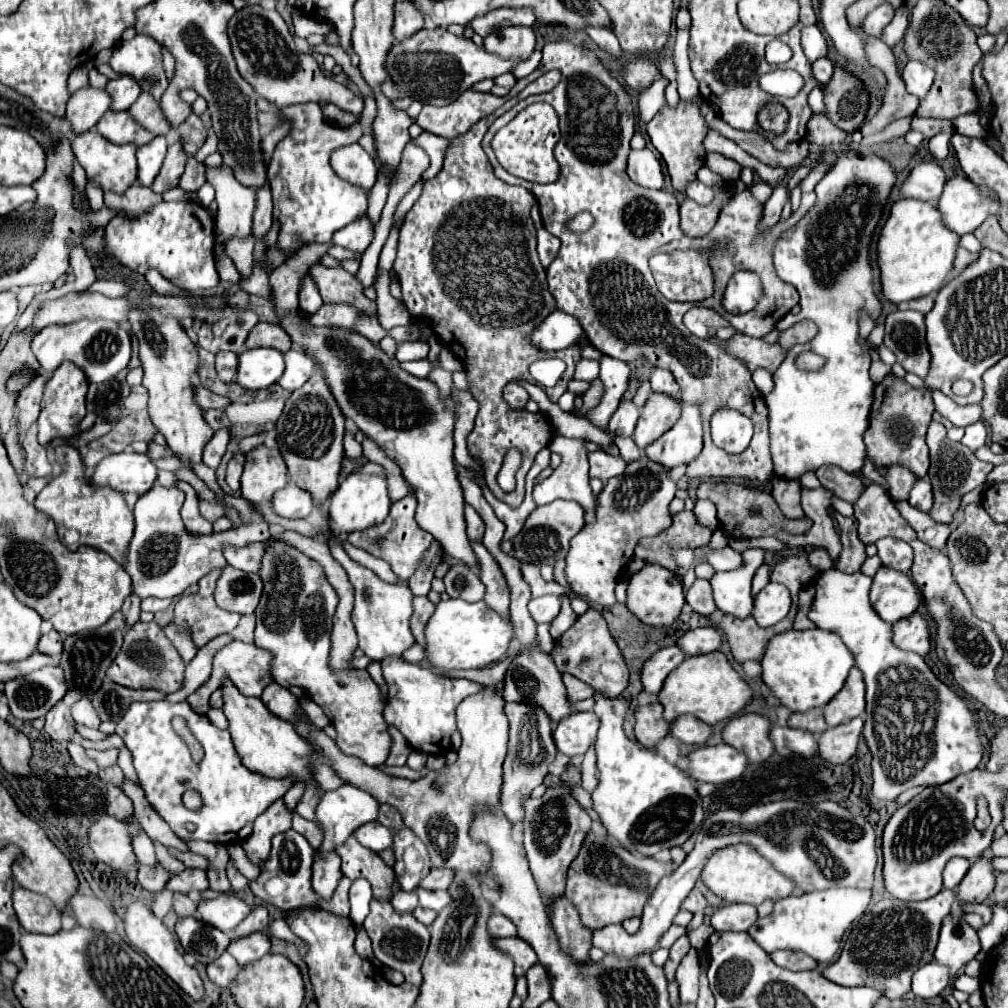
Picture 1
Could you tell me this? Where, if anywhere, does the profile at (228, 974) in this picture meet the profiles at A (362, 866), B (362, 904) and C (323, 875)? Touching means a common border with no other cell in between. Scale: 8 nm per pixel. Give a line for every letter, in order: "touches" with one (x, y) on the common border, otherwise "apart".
A: apart
B: apart
C: apart

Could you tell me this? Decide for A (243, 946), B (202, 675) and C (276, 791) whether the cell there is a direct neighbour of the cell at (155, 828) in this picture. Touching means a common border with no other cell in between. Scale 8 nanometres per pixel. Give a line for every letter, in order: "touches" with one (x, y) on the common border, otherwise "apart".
A: apart
B: apart
C: touches (159, 814)

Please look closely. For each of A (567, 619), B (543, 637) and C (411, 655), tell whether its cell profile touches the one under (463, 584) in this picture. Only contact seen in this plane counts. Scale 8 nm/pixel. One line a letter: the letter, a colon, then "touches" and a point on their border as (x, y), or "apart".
A: apart
B: apart
C: apart

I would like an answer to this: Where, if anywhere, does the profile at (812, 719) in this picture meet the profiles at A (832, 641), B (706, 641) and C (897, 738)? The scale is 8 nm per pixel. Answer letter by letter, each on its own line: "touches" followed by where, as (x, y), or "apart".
A: touches (808, 710)
B: apart
C: apart

